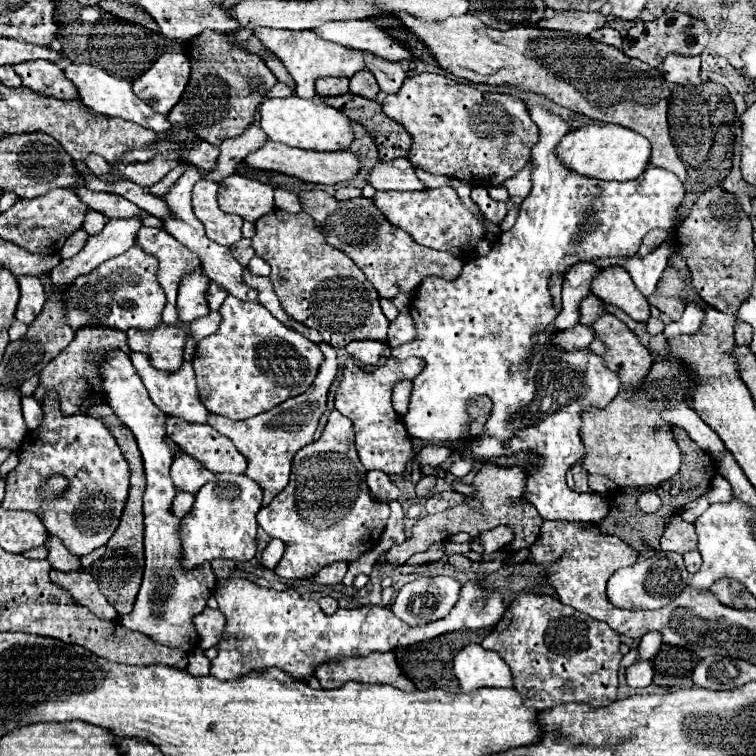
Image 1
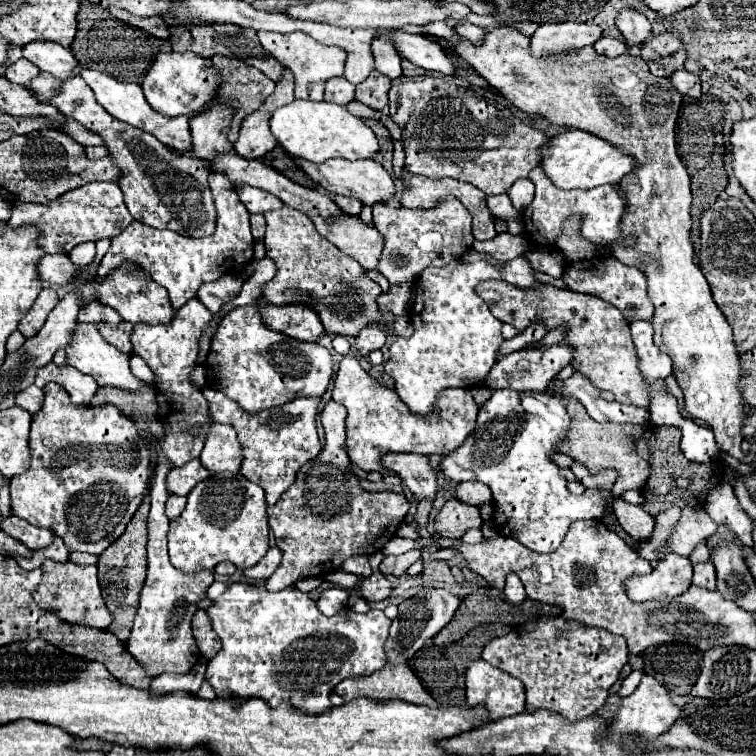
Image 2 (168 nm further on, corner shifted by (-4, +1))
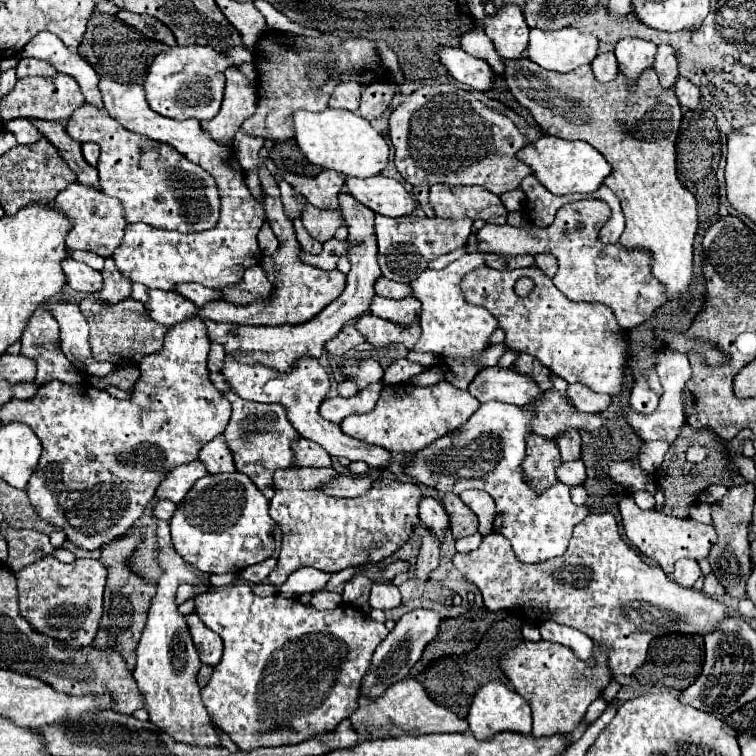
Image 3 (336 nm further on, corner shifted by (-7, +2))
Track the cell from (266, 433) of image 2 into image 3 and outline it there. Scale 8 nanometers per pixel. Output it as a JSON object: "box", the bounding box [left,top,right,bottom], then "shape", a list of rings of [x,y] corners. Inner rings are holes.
{"box":[223,391,299,497],"shape":[[[233,391],[225,393],[229,403],[233,405],[233,415],[229,419],[227,429],[223,431],[223,437],[227,441],[227,447],[233,455],[235,469],[239,473],[245,473],[255,487],[267,497],[273,497],[273,473],[275,469],[287,469],[293,467],[293,453],[291,445],[299,439],[293,425],[287,421],[285,409],[281,405],[265,405],[265,403],[253,403],[245,401]]]}

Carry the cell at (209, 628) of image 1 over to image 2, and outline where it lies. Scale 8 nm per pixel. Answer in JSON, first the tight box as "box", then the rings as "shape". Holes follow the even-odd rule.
{"box":[192,610,220,660],"shape":[[[198,610],[194,614],[192,630],[194,630],[194,638],[196,638],[196,644],[202,652],[202,656],[206,656],[210,660],[220,650],[220,638],[212,628],[212,622],[210,622],[206,610]]]}

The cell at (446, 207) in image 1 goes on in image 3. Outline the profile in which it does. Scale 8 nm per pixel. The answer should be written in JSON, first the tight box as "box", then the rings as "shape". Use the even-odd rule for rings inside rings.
{"box":[375,217,471,283],"shape":[[[375,217],[375,231],[377,231],[377,245],[379,245],[379,267],[387,279],[397,283],[411,283],[421,271],[427,269],[429,261],[451,253],[459,247],[465,247],[467,237],[471,233],[471,219],[429,219],[429,217],[415,217],[409,223],[399,219]]]}

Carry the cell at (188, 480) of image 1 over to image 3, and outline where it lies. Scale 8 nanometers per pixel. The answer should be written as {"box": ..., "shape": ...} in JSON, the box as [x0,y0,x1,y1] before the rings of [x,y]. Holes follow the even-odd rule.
{"box":[157,459,207,503],"shape":[[[199,459],[179,465],[161,481],[161,485],[157,487],[157,497],[179,503],[185,497],[185,493],[193,487],[193,483],[203,475],[207,475],[207,471]]]}

